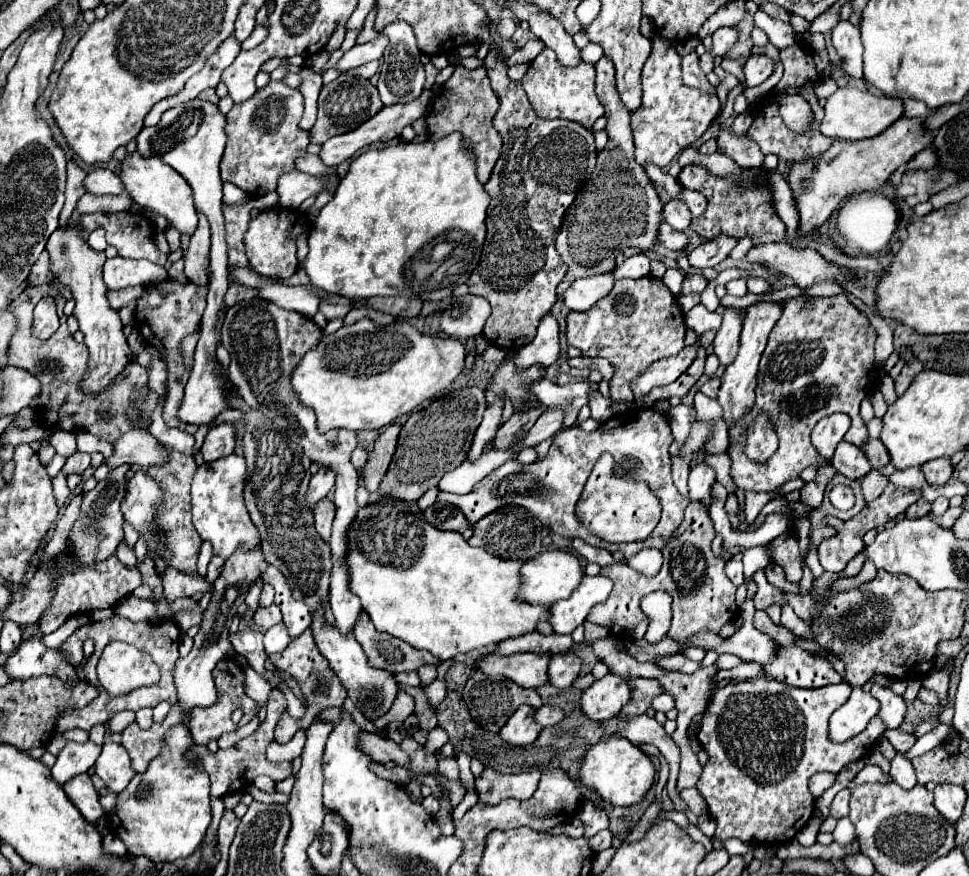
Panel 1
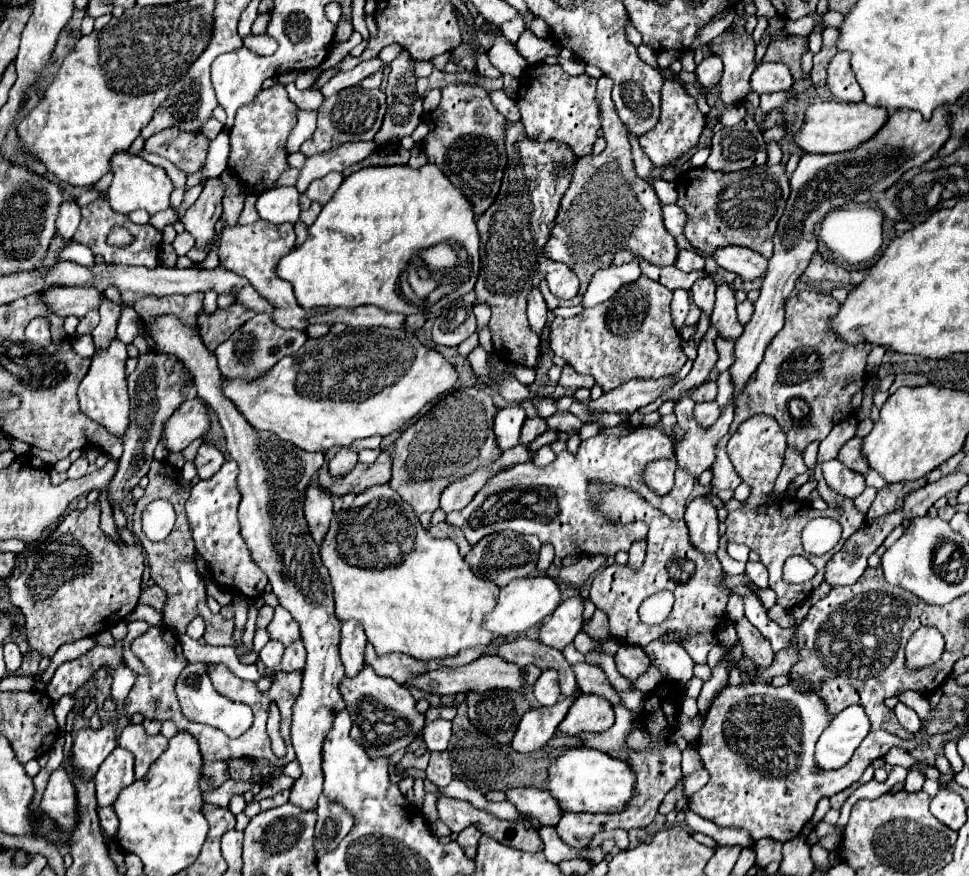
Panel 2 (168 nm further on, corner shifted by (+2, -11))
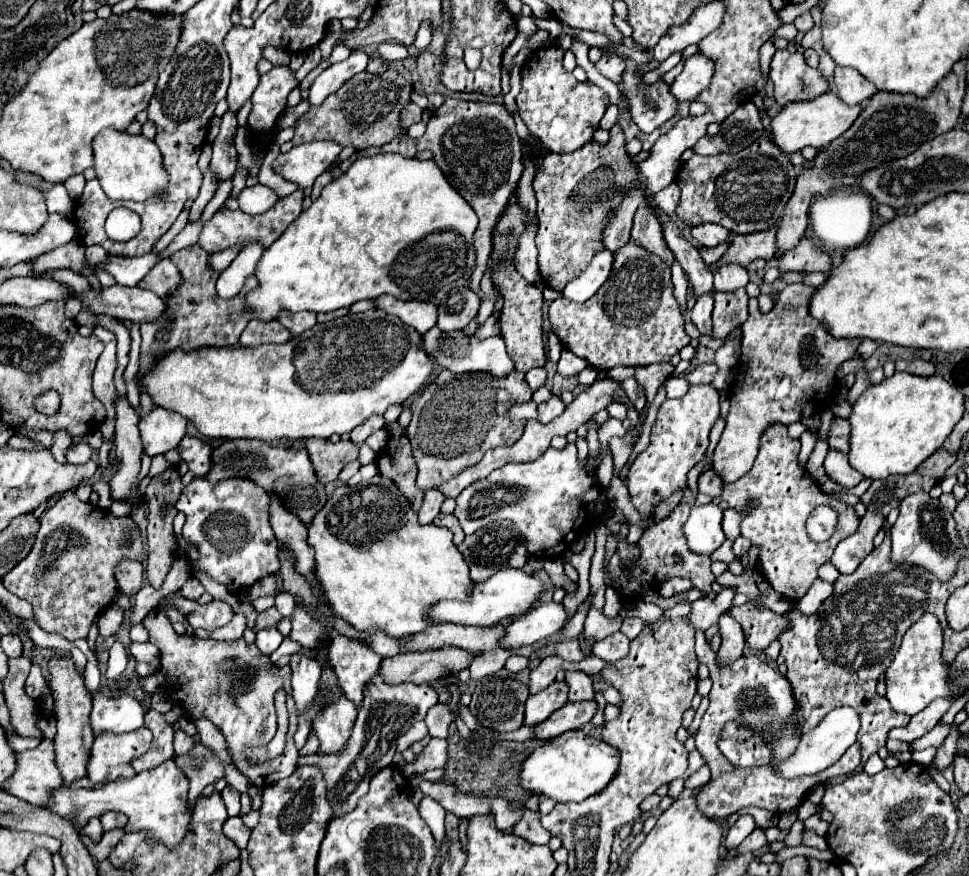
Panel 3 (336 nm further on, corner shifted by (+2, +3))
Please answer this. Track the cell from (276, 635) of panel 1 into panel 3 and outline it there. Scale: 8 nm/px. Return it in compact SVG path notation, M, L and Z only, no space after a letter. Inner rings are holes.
M263 628L257 632L257 648L263 652L263 654L271 654L273 650L279 648L279 644L283 642L283 634L277 630L277 628Z

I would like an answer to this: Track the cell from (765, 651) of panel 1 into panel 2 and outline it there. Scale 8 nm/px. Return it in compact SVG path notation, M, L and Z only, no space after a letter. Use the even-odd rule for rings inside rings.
M623 644L623 646L619 648L619 652L615 654L615 666L617 666L617 672L619 672L621 676L625 676L627 680L635 680L635 678L639 678L643 672L647 672L647 668L651 666L651 660L649 660L649 656L643 652L643 648Z

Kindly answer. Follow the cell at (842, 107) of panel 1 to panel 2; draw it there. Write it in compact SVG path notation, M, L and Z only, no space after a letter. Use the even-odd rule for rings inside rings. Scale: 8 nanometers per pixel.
M837 100L815 102L807 108L803 126L791 134L791 142L807 154L845 152L845 150L859 146L863 140L869 140L885 124L887 116L889 114L885 108L869 106L865 102L859 102L859 104L847 104L847 102L837 102Z

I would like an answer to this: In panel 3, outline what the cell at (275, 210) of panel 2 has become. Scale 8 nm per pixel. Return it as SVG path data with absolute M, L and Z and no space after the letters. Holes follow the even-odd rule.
M255 184L255 186L243 188L237 200L239 200L239 208L243 212L247 212L247 214L263 214L263 212L267 212L269 208L275 206L279 196L269 186Z

